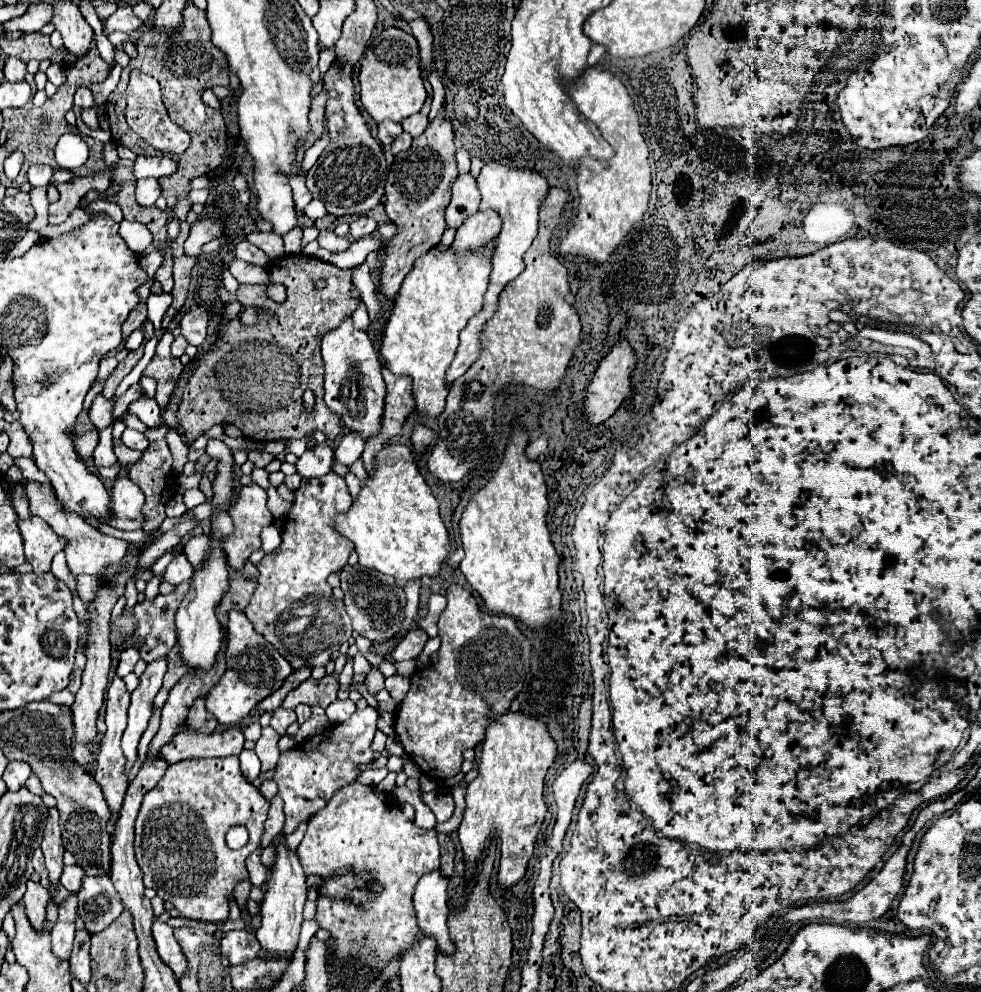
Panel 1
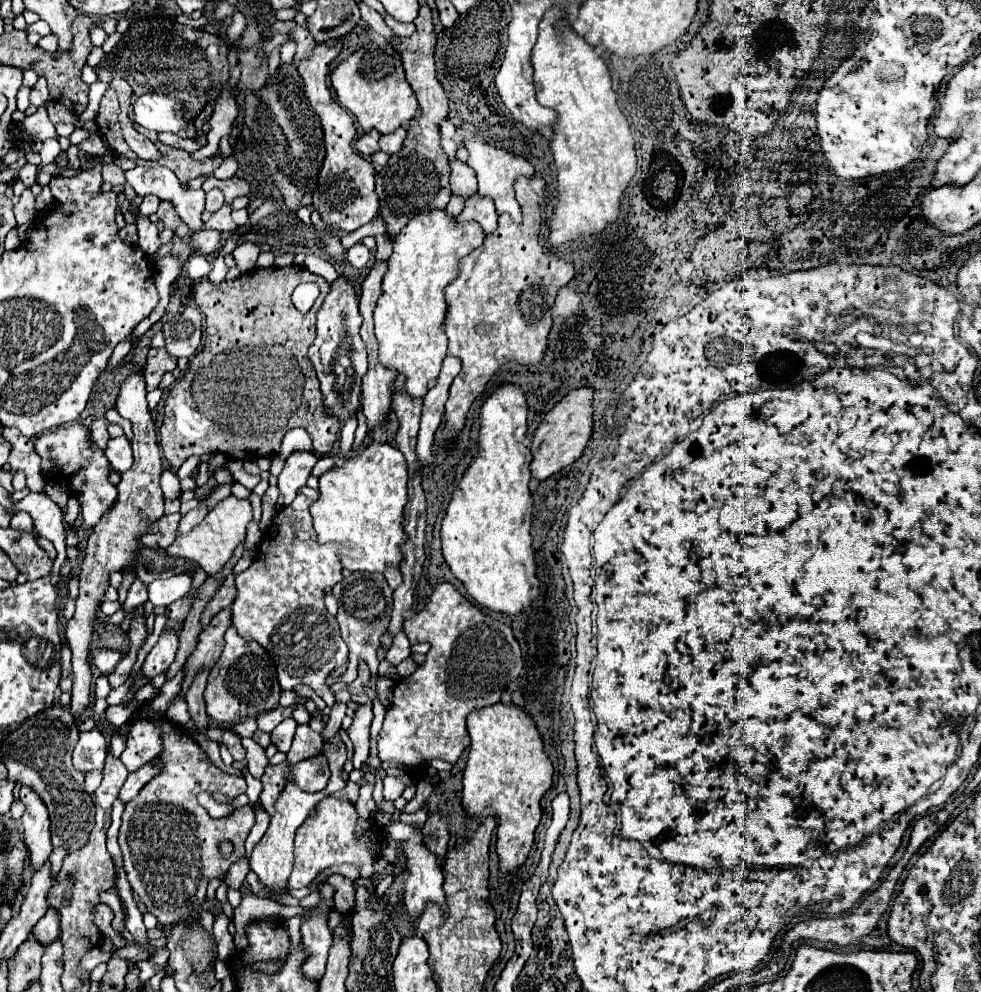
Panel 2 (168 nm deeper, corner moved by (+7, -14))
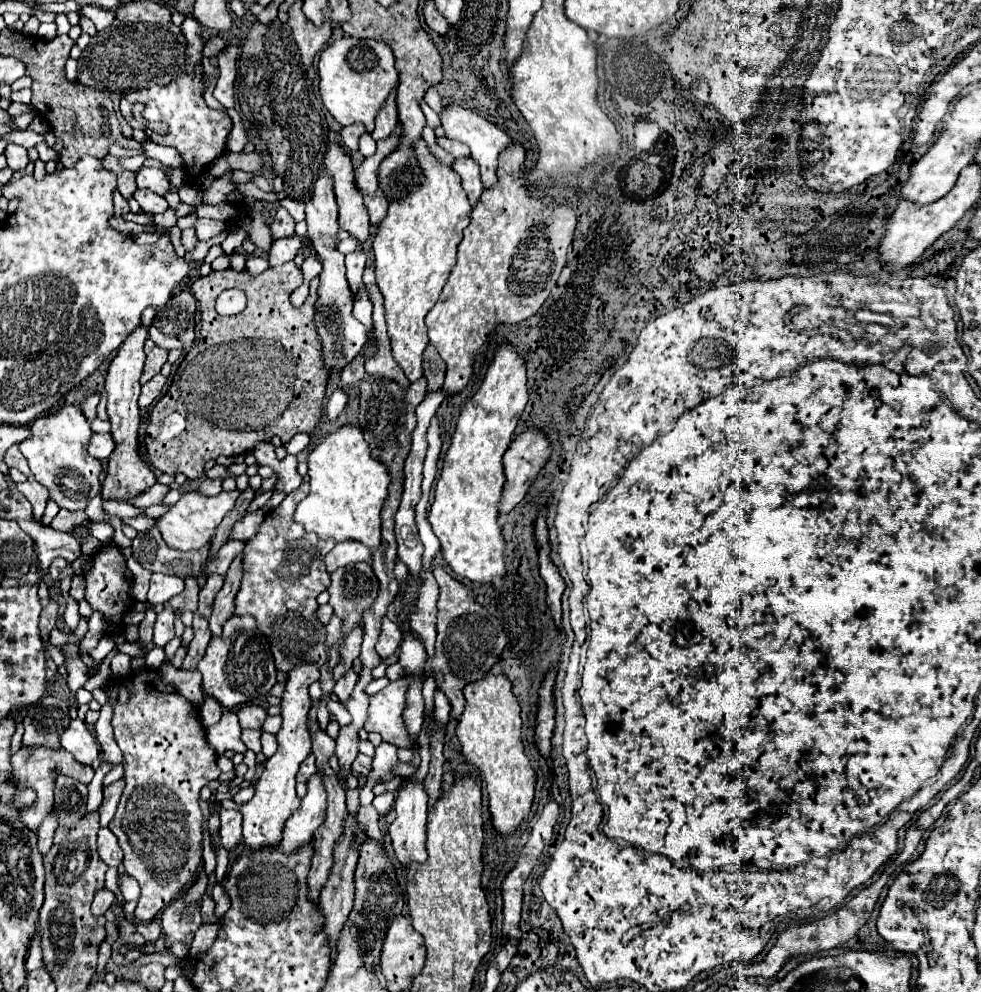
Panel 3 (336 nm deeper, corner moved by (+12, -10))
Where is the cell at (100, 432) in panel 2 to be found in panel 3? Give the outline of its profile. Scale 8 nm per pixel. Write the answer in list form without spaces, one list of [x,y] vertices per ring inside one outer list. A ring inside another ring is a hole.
[[[93,394],[85,400],[85,404],[81,404],[81,410],[89,422],[93,422],[97,418],[97,402],[99,402],[99,394]]]

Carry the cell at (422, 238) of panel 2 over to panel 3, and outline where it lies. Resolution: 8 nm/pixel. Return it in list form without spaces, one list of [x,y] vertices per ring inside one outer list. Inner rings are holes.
[[[423,140],[415,144],[415,152],[425,172],[425,182],[403,200],[389,204],[387,216],[373,240],[375,278],[385,298],[385,320],[393,358],[409,382],[423,376],[423,352],[429,344],[425,316],[437,302],[451,266],[455,266],[457,246],[463,240],[463,230],[471,222],[471,204],[453,168],[441,166]]]

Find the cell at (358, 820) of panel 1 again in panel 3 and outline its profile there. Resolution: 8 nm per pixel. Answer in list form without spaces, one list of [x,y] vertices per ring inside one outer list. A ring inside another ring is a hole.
[[[315,774],[307,784],[307,796],[301,800],[301,808],[285,822],[281,850],[295,854],[303,846],[313,842],[315,830],[327,818],[327,796],[321,784],[321,774]]]

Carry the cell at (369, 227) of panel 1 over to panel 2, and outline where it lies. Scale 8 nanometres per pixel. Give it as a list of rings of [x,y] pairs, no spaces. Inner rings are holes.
[[[360,242],[354,244],[350,250],[348,250],[348,262],[354,266],[354,268],[364,268],[368,262],[370,262],[370,250],[366,246],[362,246]]]

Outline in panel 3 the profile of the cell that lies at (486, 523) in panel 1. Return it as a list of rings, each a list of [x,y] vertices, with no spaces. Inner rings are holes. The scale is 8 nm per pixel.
[[[503,344],[495,352],[481,388],[461,410],[457,432],[453,434],[435,488],[429,522],[441,542],[443,558],[457,576],[475,584],[491,584],[495,578],[507,576],[505,538],[503,526],[499,524],[499,502],[505,486],[503,454],[513,442],[513,432],[527,400],[525,362]]]

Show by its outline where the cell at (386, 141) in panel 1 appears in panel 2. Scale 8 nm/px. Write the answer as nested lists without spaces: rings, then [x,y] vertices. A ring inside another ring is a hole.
[[[368,130],[366,134],[362,134],[358,140],[354,140],[354,148],[358,154],[362,156],[372,156],[376,150],[380,150],[378,146],[378,138],[380,138],[380,132],[378,130]]]

